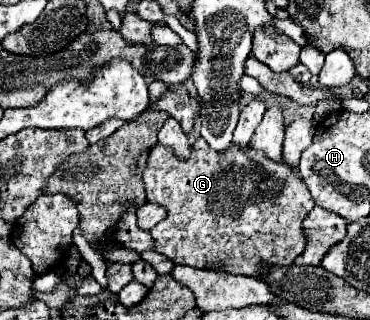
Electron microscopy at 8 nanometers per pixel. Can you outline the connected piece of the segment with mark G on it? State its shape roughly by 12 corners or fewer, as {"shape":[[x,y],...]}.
{"shape":[[152,148],[150,234],[174,264],[290,268],[316,206],[254,150]]}

